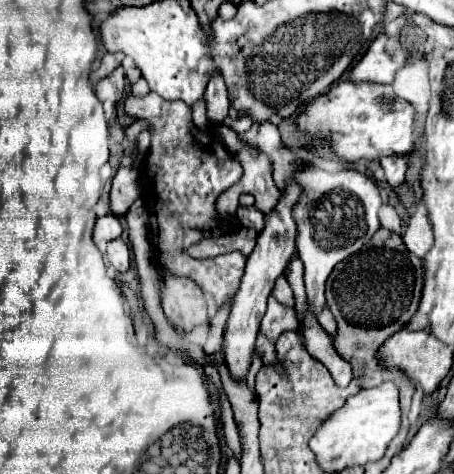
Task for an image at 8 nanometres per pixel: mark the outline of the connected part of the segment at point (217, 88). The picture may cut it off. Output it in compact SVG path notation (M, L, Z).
M215 75L211 77L207 89L205 89L205 103L207 103L207 119L211 123L225 123L227 111L229 111L229 99L227 99L227 89L223 83L223 77Z

